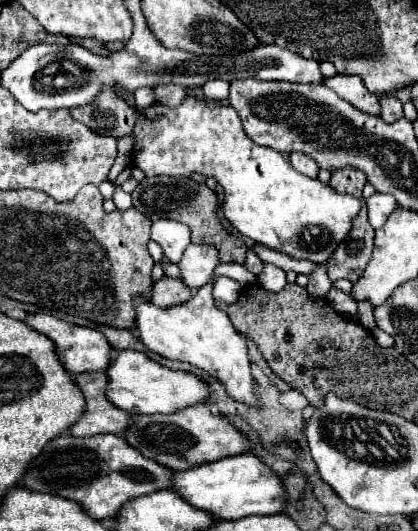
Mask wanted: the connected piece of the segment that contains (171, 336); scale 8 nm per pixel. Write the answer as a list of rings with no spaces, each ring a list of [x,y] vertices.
[[[212,282],[202,286],[194,298],[178,306],[160,308],[160,306],[154,306],[152,300],[144,296],[134,296],[132,306],[136,312],[136,336],[148,350],[164,358],[190,362],[202,370],[208,370],[226,386],[226,392],[232,398],[246,404],[256,404],[256,398],[252,392],[254,378],[250,372],[246,338],[242,338],[234,330],[228,316],[224,312],[218,312],[218,308],[214,306]]]

